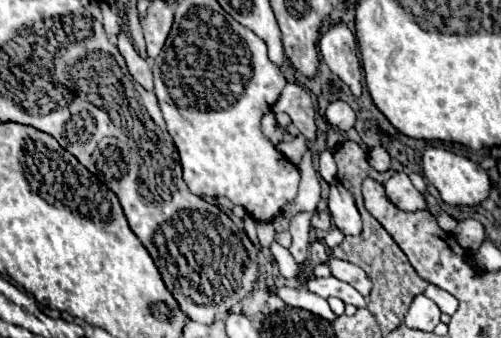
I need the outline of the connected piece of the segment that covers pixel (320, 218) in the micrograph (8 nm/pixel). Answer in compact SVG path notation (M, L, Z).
M314 212L314 216L312 216L312 226L314 226L316 230L330 230L330 226L332 226L330 214L328 214L328 212Z

